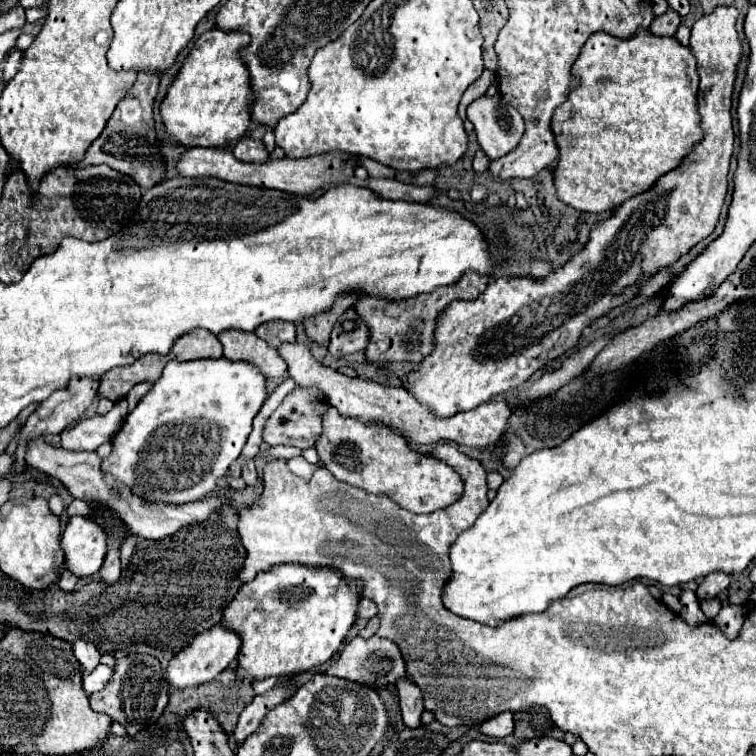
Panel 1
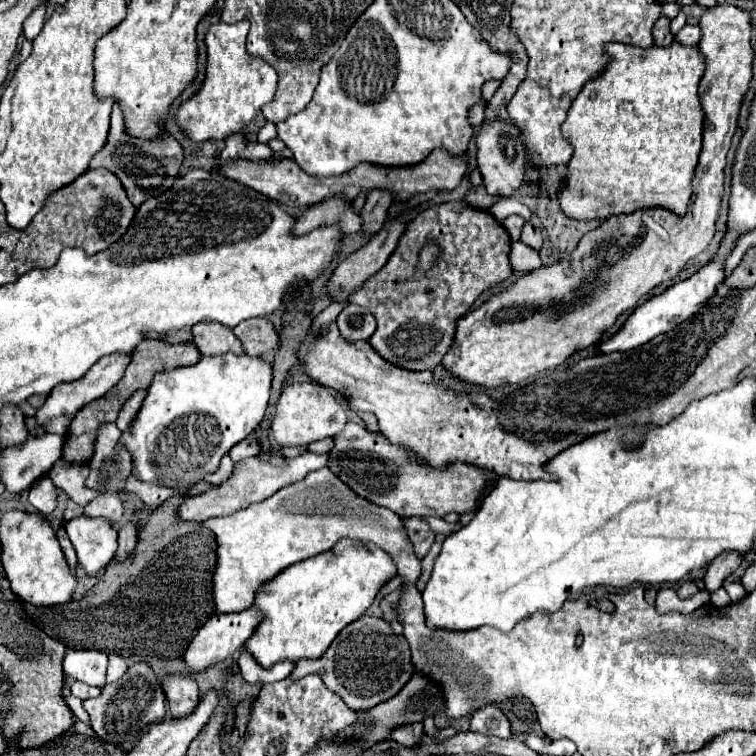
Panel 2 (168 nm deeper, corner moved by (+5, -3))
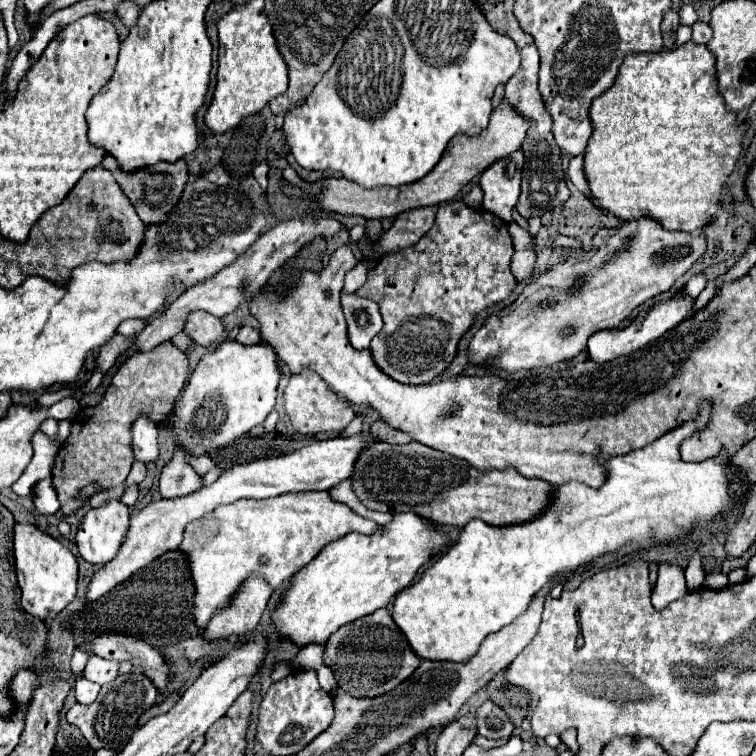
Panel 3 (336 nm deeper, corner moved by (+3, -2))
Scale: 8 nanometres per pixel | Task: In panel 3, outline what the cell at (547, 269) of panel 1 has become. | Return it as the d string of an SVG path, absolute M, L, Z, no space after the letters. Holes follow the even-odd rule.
M525 250L525 252L515 252L511 260L511 272L517 276L517 280L527 280L533 274L535 266L535 252Z

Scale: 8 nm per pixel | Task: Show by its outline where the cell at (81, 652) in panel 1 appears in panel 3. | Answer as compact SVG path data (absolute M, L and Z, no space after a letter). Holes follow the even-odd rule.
M91 654L89 660L87 660L83 678L91 680L91 682L95 682L95 684L105 686L105 684L109 684L109 682L115 680L115 676L117 676L117 668L119 668L117 662L113 662L113 660L103 660L103 658Z

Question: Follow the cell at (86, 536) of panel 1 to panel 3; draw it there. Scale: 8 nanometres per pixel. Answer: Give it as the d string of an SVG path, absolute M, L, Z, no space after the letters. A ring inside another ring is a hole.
M111 502L101 508L91 508L77 530L79 554L91 564L107 564L119 552L129 528L129 508L121 502Z

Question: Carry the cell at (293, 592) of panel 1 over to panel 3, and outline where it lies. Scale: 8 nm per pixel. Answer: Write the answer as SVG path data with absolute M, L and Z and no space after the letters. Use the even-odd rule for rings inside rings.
M413 512L397 514L393 522L385 524L383 530L377 534L371 536L347 534L339 540L333 540L315 556L315 560L311 560L311 564L307 564L297 574L293 574L291 584L279 596L279 602L271 612L271 626L275 626L283 638L291 640L291 644L299 648L307 644L325 644L329 636L337 632L343 624L349 624L393 602L393 598L413 580L419 566L423 566L447 542L449 538L441 534L439 528L427 526L425 520Z

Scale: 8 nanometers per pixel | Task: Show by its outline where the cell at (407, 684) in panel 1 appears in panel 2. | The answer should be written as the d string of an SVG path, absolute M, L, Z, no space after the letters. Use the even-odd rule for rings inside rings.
M421 723L405 725L405 729L395 729L391 733L391 739L403 747L417 747L421 743L421 737L423 737L423 725Z

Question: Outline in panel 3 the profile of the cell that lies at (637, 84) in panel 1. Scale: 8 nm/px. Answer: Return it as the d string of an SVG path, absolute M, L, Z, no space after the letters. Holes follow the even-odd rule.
M687 42L673 50L625 56L615 84L591 102L589 120L593 134L583 154L583 170L591 198L601 210L623 222L653 216L667 230L697 232L729 202L723 188L739 158L745 124L737 122L737 116L725 108L719 96L715 58L707 46Z

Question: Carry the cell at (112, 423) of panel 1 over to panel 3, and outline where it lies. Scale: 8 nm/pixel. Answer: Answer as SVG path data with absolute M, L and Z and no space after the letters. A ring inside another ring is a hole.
M63 420L59 422L59 432L57 432L57 440L45 436L41 430L37 430L31 438L33 444L33 458L29 462L29 466L25 468L25 472L21 474L21 478L13 484L13 492L17 496L27 496L33 492L33 486L37 482L41 482L43 478L51 476L51 468L55 464L55 456L63 444L63 440L69 436L71 430L71 422Z

